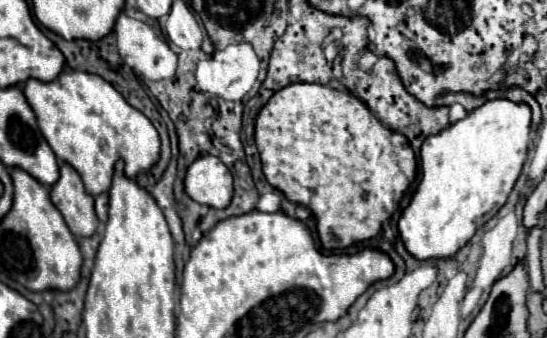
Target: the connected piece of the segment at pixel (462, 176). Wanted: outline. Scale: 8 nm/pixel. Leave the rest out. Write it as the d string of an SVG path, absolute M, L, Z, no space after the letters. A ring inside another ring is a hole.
M493 99L493 101L487 101L483 103L481 107L473 109L471 113L467 113L467 117L455 121L453 125L441 129L439 133L427 137L427 141L423 143L421 147L421 177L419 177L419 183L417 183L417 189L415 193L411 195L411 201L409 205L403 209L401 213L401 219L399 219L399 233L401 233L401 239L407 247L407 251L417 257L417 259L439 259L439 257L453 257L457 253L459 247L463 247L477 231L477 227L481 223L485 223L485 215L497 205L497 203L505 203L507 201L507 195L511 193L517 177L521 175L521 169L523 169L523 163L527 159L527 151L529 151L529 143L531 143L531 107L527 103L515 103L515 101L509 101L509 99Z

